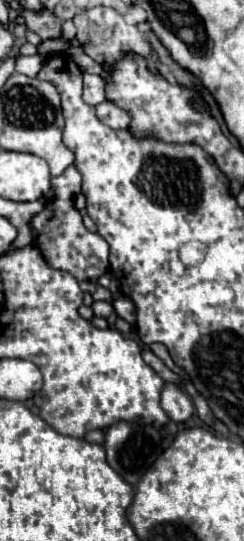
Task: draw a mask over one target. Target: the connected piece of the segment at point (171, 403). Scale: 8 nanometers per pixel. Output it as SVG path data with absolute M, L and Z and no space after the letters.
M166 383L162 387L160 405L168 413L168 417L174 419L174 421L186 421L194 411L192 401L176 383Z

